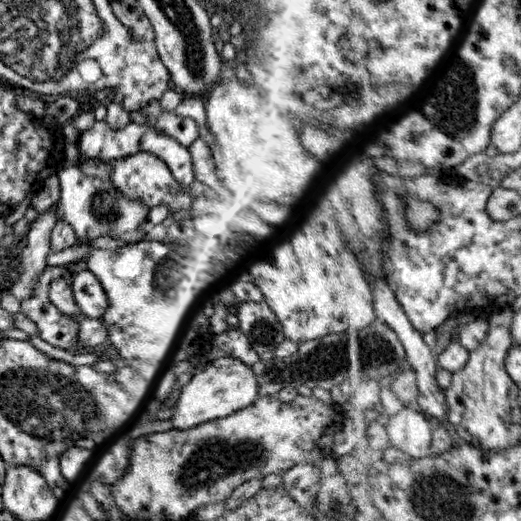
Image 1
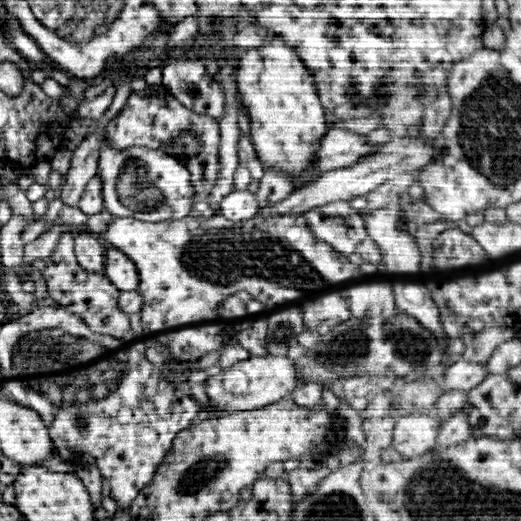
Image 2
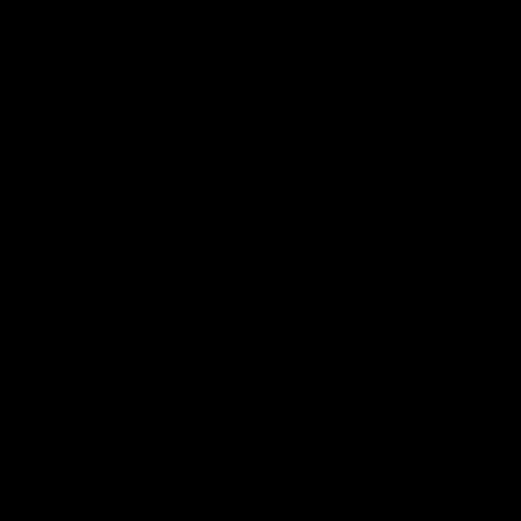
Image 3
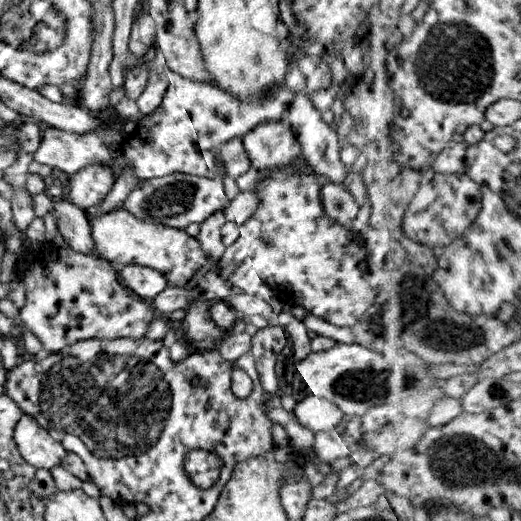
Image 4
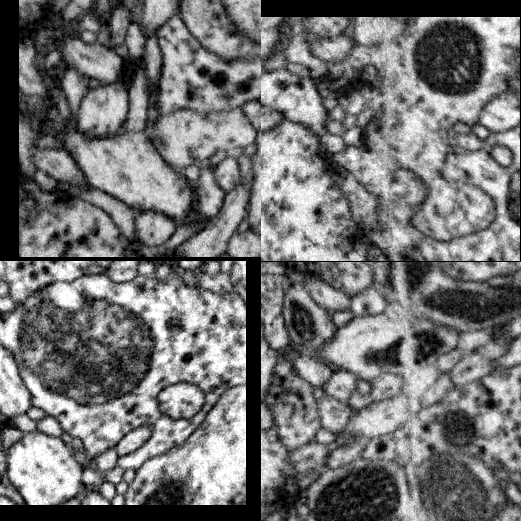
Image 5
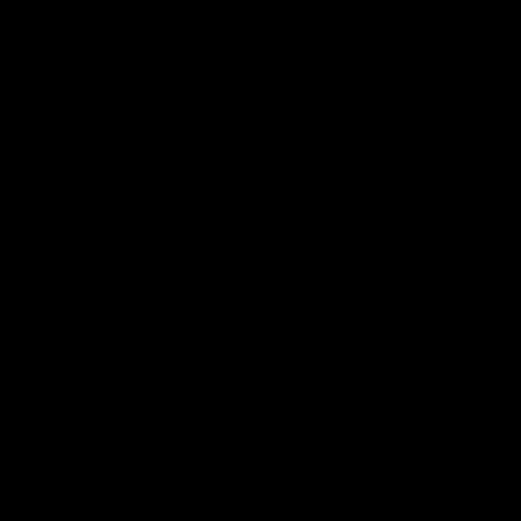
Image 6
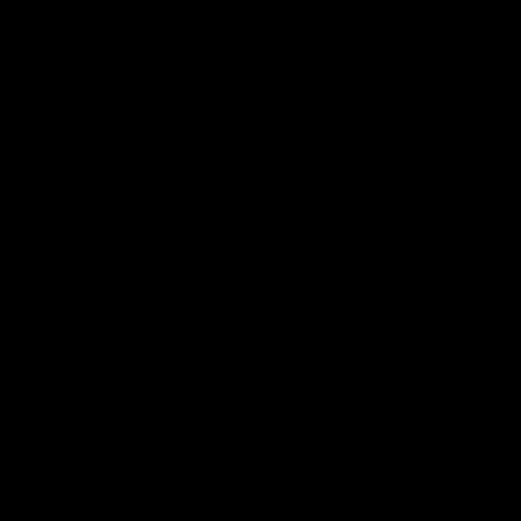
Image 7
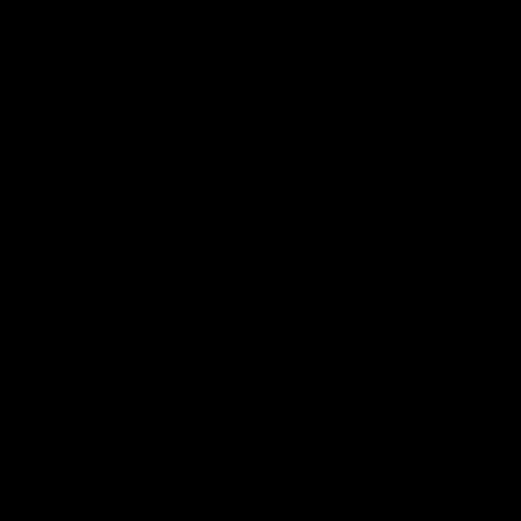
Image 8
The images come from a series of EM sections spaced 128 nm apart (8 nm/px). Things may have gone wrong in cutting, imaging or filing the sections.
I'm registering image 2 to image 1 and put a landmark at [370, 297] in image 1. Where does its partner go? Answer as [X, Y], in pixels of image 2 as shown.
[405, 294]

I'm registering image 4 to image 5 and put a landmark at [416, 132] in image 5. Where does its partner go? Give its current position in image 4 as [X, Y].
[409, 134]

